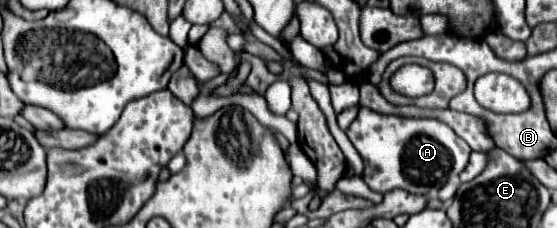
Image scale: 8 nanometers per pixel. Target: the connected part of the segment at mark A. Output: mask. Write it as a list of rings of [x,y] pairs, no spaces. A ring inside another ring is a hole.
[[[359,108],[357,118],[347,128],[347,136],[363,158],[363,180],[379,194],[395,188],[411,194],[433,194],[449,180],[451,172],[457,176],[465,170],[471,154],[467,142],[437,118],[381,116],[373,110]]]

